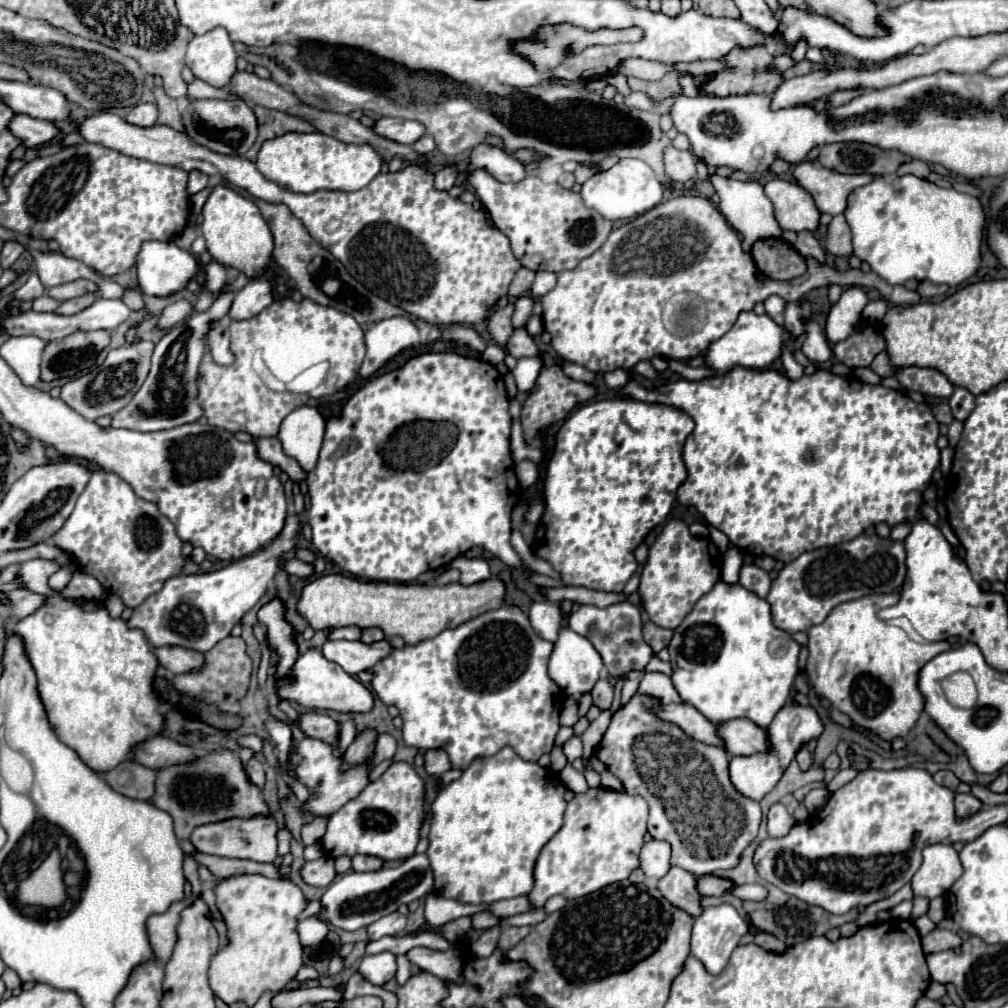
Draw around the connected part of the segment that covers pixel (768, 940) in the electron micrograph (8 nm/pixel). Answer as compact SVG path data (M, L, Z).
M758 931L754 935L754 943L760 945L760 947L764 947L764 949L768 949L768 951L776 951L776 953L782 953L786 949L786 945L782 941L778 941L774 935L764 933L764 931Z

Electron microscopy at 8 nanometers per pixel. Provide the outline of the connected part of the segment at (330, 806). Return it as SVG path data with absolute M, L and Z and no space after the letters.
M302 739L296 747L290 749L292 763L296 765L296 775L310 789L310 799L304 803L308 815L332 815L350 799L354 799L368 785L368 763L354 767L350 771L340 771L340 759L332 757L332 749L338 743L322 743L318 739Z

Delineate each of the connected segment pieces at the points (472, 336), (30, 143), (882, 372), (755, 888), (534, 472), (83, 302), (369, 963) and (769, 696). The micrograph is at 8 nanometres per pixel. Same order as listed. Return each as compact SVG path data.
M454 325L452 331L444 333L444 337L446 337L446 339L460 341L460 343L464 343L464 345L468 345L468 347L480 351L480 353L486 349L486 341L484 341L484 337L482 337L476 329L466 327L466 325Z
M16 115L10 123L10 131L14 131L14 135L18 135L18 139L30 149L46 145L60 135L60 129L54 123L28 115Z
M882 351L882 353L878 353L878 355L874 357L874 361L872 361L870 369L872 369L872 371L876 371L880 377L888 377L888 375L892 375L892 367L890 367L888 355L886 355L884 351Z
M740 885L732 891L732 895L748 901L762 901L768 897L768 889L762 885Z
M524 460L522 463L518 463L514 471L518 477L519 485L524 490L535 484L539 478L538 466L530 460Z
M86 293L86 295L82 295L82 297L74 297L74 299L68 299L68 301L64 301L60 307L58 307L58 313L62 313L62 315L72 315L72 313L78 313L78 311L82 311L82 309L86 309L86 307L90 307L92 303L94 303L94 293Z
M388 951L378 953L378 955L366 955L358 970L372 984L382 986L395 977L396 956Z
M718 581L712 591L694 605L682 625L674 629L668 649L674 667L672 683L676 691L686 703L694 705L712 723L728 723L732 719L744 717L766 729L776 713L788 703L794 677L798 675L800 645L786 631L774 627L768 601L746 591L738 583L726 585Z

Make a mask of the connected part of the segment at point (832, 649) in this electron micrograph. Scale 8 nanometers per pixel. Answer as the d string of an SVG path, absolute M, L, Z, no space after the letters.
M898 593L894 595L866 595L862 599L854 599L850 603L842 603L830 611L830 615L820 623L808 629L808 663L806 673L814 685L814 689L826 697L838 711L848 715L856 725L870 729L880 739L892 741L896 737L908 735L908 731L916 725L920 713L924 711L924 695L918 689L918 673L920 669L934 659L938 653L948 651L950 643L914 643L902 629L886 625L878 619L878 611L898 603Z

